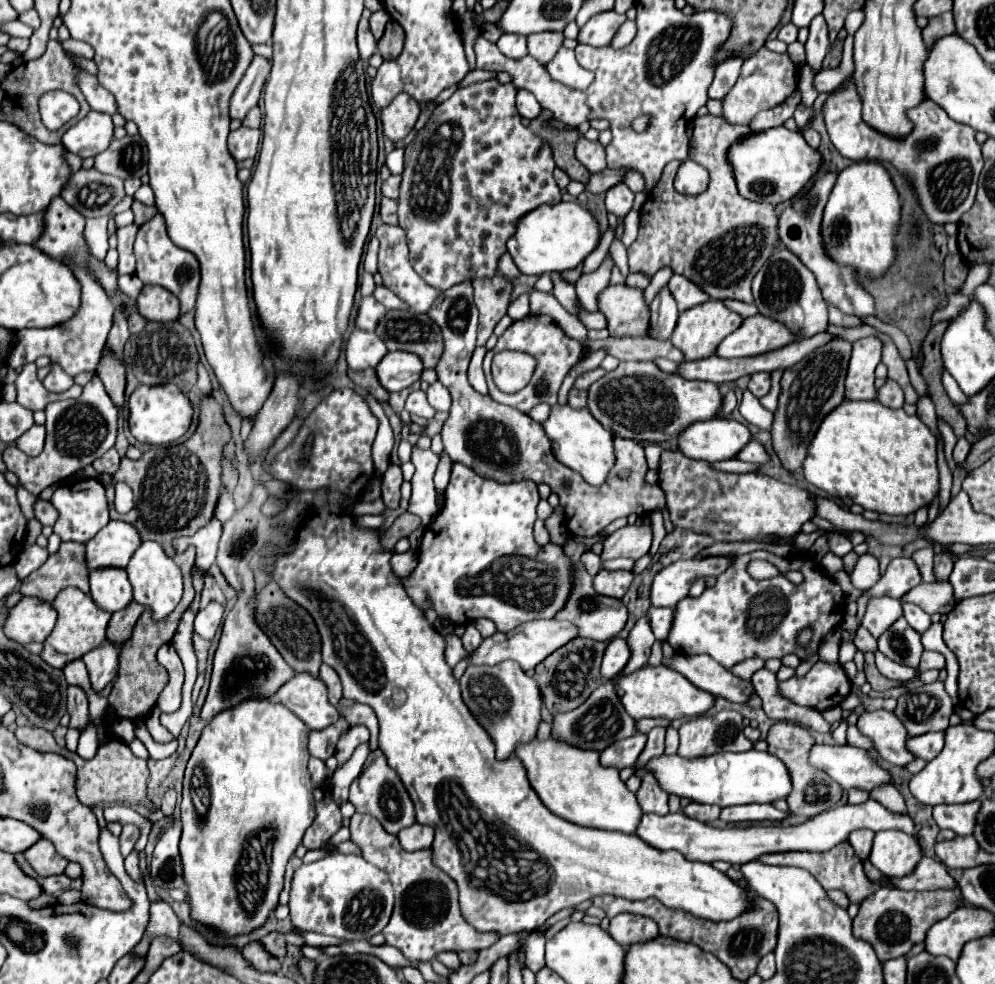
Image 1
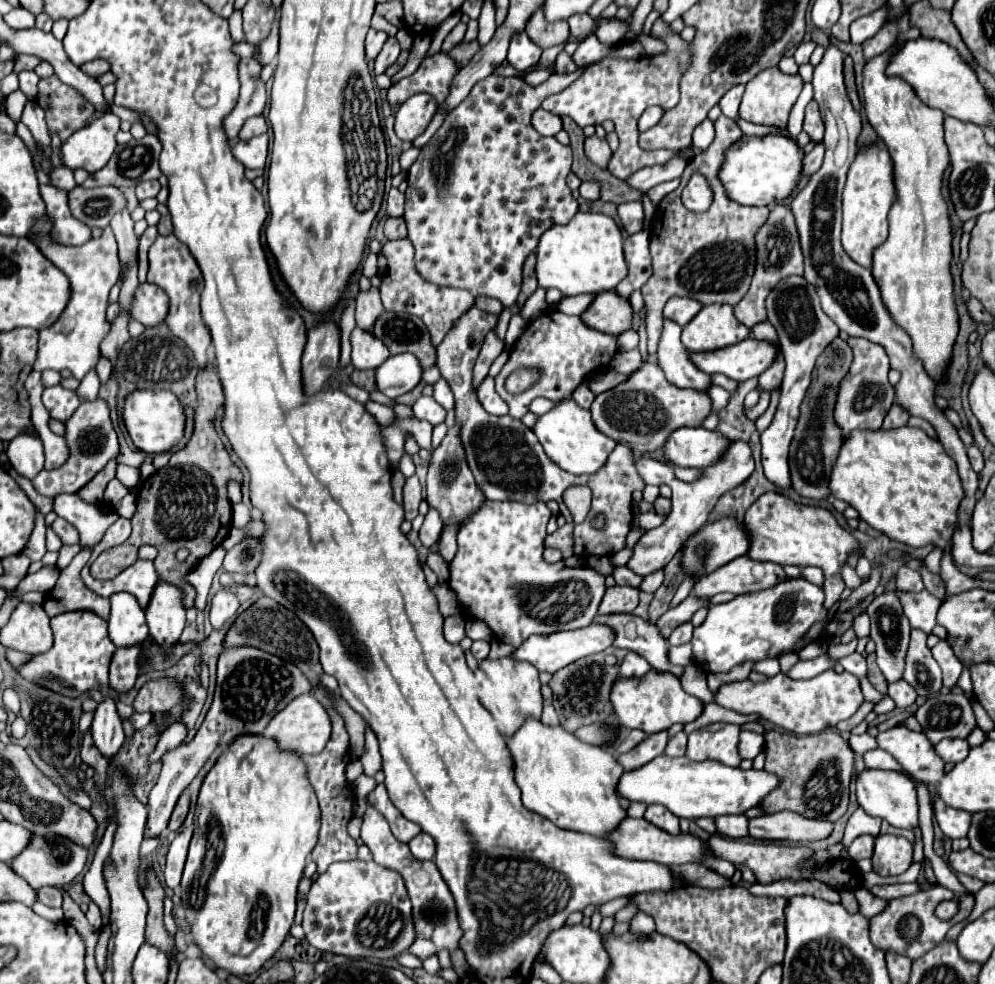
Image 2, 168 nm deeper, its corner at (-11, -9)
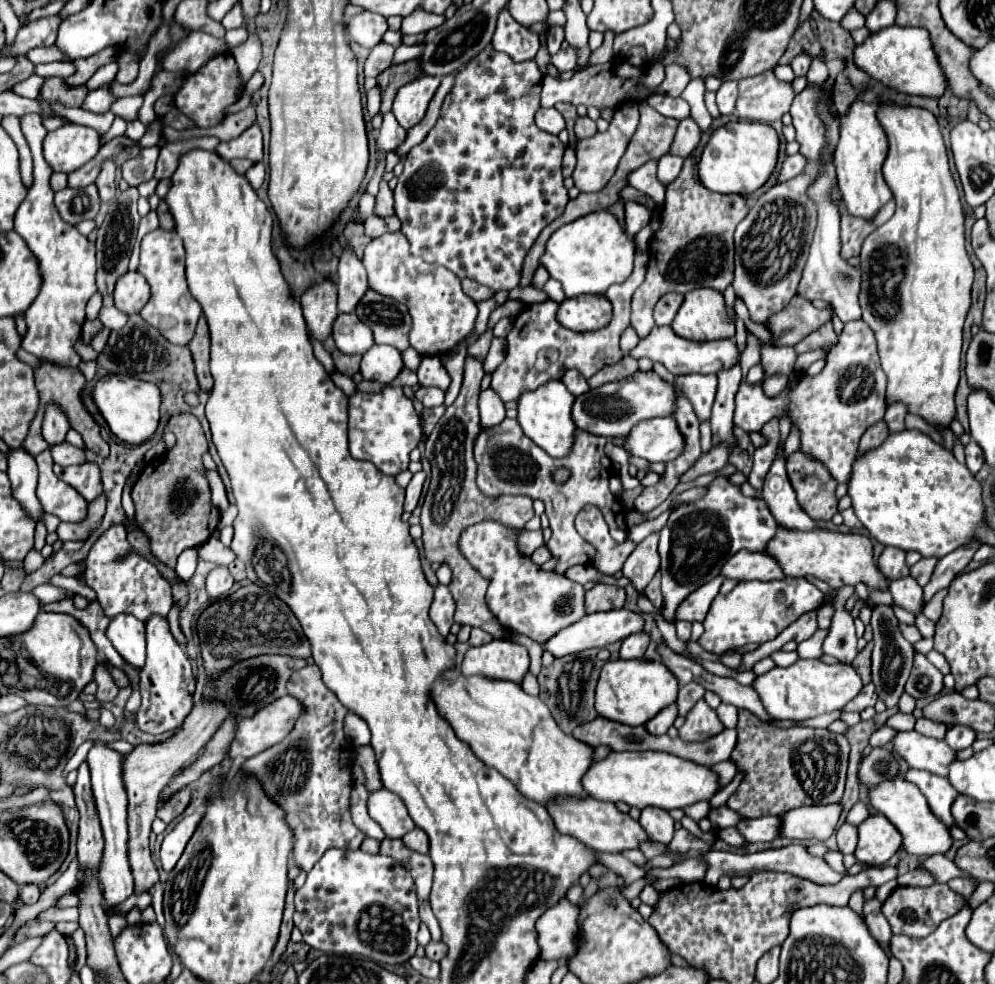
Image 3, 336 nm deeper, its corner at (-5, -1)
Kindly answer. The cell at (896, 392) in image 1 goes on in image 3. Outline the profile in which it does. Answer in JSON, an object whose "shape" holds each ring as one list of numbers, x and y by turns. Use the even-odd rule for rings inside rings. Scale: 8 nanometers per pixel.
{"shape":[[885,419,877,421,877,423,875,423,875,425,871,425,871,427,865,431,865,435,861,437,859,451,869,451,869,449,873,449,873,447,881,445,881,443,885,441,885,437,887,437,887,435,889,435,889,427,887,427]]}

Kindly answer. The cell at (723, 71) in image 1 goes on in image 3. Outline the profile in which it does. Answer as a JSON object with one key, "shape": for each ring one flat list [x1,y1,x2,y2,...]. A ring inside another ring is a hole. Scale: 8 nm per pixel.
{"shape":[[725,81,717,91,717,105,723,115,731,115,735,109,735,99,738,97,738,82]]}

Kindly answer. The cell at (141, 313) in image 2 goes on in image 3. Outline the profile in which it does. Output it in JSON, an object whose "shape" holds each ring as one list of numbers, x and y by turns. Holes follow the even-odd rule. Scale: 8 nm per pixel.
{"shape":[[137,271,125,273,125,277,117,279,115,285,115,307,127,315,139,313,151,297,149,283]]}

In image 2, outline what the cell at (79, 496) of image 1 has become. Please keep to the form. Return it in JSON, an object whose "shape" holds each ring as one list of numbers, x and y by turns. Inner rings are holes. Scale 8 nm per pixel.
{"shape":[[55,495,53,497,53,511,57,517,63,517,69,521,81,535,83,547,93,547,101,541,103,533,109,529,111,523,115,523,117,513,103,515,97,505,85,503,79,495]]}

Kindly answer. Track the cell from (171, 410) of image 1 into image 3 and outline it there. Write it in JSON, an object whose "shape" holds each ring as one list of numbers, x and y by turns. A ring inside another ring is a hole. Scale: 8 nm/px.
{"shape":[[107,375,95,385,93,397,95,397,95,403,97,403,99,411,103,413,107,425,111,427,111,433,125,443,131,443,131,445,145,443,159,427,159,421,161,421,161,391,155,383,139,381,139,379,133,379,133,377]]}

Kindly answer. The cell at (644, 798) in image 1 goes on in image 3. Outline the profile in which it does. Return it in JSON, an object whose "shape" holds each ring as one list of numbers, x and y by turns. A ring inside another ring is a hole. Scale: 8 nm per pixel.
{"shape":[[645,807,641,811,639,823,643,825,643,829,649,833,651,841,659,841,659,843,669,843,673,839,673,817,665,811,665,809,657,809,657,807]]}

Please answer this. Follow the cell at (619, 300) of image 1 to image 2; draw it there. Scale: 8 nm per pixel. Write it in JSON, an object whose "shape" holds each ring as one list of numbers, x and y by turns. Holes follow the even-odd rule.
{"shape":[[599,293,591,305,583,311,581,321,601,333,619,335,631,329,631,303,621,299,617,293]]}

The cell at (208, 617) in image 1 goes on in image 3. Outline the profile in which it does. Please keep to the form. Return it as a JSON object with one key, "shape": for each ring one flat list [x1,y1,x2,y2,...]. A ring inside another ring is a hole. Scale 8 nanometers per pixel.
{"shape":[[215,567,207,577,207,595,211,599,221,599,231,593,233,577,227,567]]}

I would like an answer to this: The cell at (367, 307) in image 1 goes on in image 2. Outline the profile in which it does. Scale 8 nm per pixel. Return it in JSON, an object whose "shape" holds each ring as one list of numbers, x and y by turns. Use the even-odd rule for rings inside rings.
{"shape":[[371,287,369,291,359,291,355,299,355,321,361,329,371,331,375,319,383,313,383,305,379,299,379,289]]}

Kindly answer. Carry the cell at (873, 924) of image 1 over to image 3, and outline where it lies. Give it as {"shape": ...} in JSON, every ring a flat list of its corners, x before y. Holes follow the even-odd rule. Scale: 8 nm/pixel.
{"shape":[[935,883,931,887,897,887,883,903,881,911,887,917,891,931,895,935,907,935,907,937,919,939,933,933,941,921,953,917,963,905,965,905,965,899,961,895,951,891,945,883]]}

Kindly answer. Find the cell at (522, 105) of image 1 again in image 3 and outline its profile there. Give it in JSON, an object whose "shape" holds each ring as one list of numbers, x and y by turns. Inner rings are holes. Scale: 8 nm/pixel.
{"shape":[[555,107,539,109,535,113,535,123,537,123,539,129,543,129,547,133,553,133,553,135,559,135,559,131,565,127,565,121,563,121,561,113]]}

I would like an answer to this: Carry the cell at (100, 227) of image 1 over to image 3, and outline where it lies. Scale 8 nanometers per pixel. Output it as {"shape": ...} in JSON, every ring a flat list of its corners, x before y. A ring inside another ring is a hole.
{"shape":[[27,113,21,117,23,135,33,153,33,177,35,183,29,189,25,201,19,205,15,213,15,231,25,239,33,255,39,259,43,285,37,301,25,311,27,333,23,337,23,349,27,353,37,355,41,361,61,365,61,367,79,367,81,357,75,351,75,343,79,341,81,327,85,323,85,305,91,295,97,291,95,273,97,273,97,257,95,257,95,237,89,241,81,235,73,225,65,223,57,213,53,203,55,191,51,189,53,167,43,157,43,139,47,129,37,113]]}

